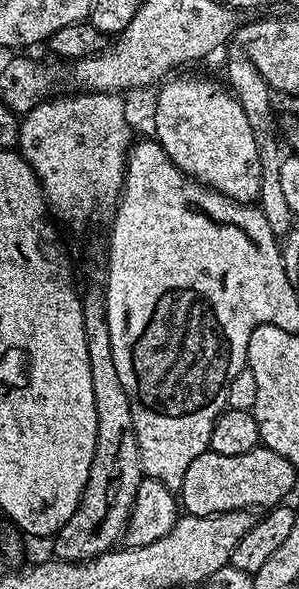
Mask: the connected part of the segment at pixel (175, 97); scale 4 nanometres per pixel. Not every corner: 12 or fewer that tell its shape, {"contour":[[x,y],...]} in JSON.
{"contour":[[201,76],[160,85],[153,132],[193,180],[261,195],[251,122]]}

